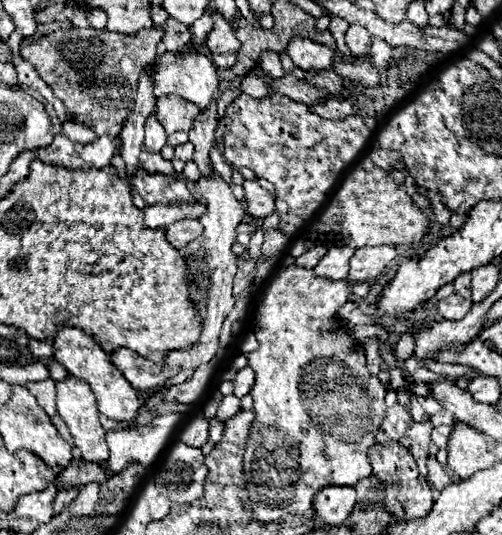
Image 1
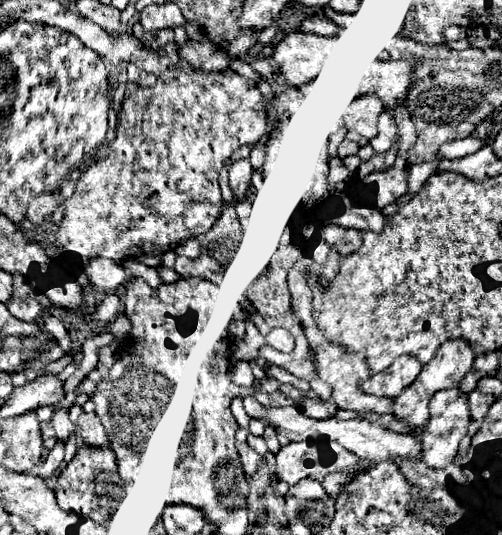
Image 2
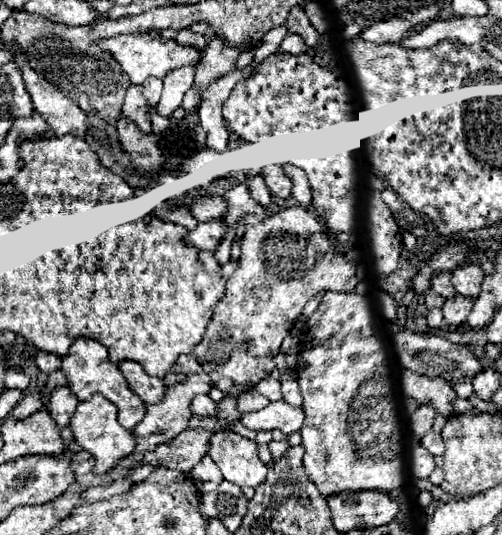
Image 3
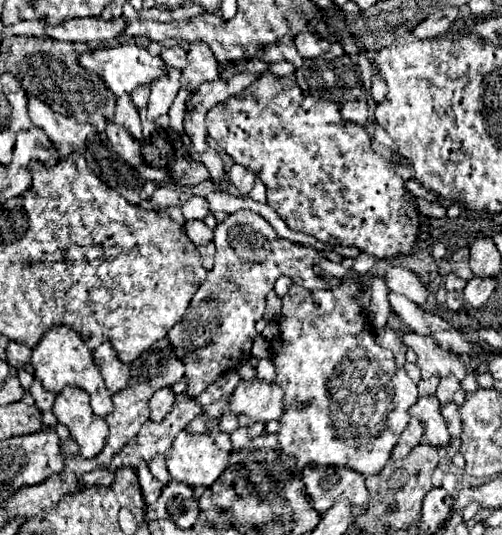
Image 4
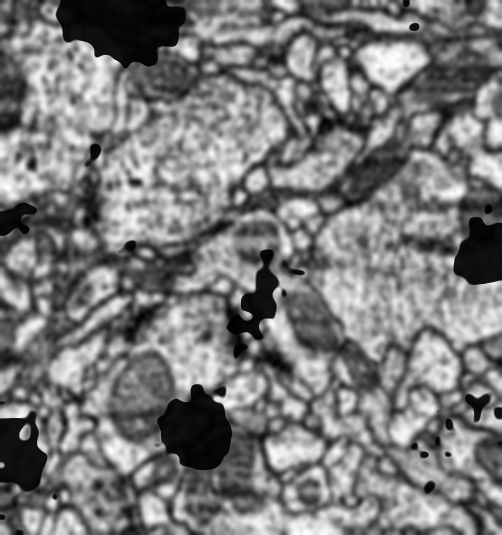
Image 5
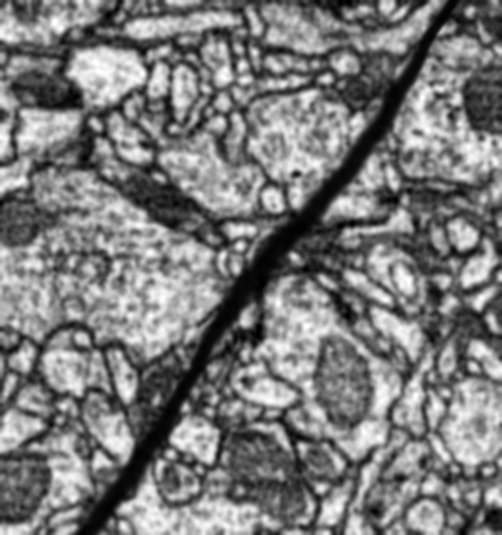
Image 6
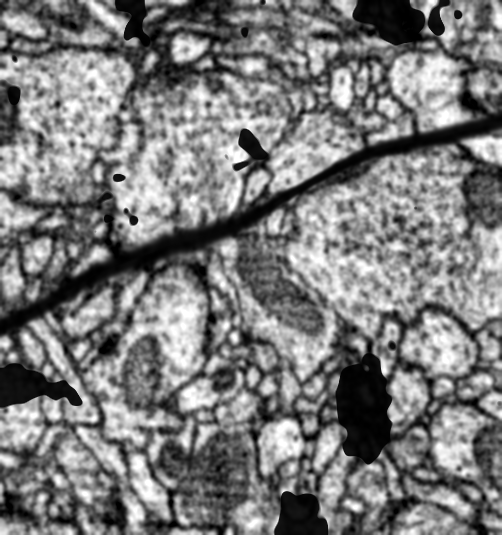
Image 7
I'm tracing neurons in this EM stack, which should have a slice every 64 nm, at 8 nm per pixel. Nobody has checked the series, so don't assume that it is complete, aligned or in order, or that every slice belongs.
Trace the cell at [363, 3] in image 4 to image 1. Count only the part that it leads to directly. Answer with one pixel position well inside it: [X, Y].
[358, 38]

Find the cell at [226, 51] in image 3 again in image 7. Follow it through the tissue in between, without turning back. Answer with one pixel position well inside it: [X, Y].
[320, 51]

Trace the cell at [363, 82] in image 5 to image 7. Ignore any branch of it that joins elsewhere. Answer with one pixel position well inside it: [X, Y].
[361, 78]

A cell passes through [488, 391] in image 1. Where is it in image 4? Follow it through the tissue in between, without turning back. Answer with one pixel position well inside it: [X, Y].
[501, 367]

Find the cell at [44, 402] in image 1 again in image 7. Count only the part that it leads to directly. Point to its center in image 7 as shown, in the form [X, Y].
[444, 386]

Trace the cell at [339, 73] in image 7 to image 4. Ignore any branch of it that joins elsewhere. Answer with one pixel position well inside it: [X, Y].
[163, 91]

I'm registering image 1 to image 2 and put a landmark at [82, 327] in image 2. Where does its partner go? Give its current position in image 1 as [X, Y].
[396, 319]

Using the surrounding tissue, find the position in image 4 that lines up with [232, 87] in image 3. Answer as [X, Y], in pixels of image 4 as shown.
[214, 103]

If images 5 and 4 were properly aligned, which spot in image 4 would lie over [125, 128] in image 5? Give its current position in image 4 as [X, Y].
[374, 132]

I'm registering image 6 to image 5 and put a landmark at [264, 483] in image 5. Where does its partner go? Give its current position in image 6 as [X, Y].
[215, 477]

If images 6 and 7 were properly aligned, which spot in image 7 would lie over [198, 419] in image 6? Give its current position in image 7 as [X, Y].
[278, 419]

